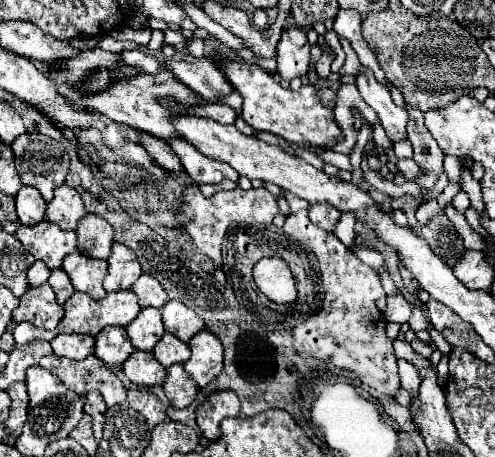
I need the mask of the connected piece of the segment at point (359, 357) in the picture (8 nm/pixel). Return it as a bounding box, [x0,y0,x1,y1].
[283,210,401,396]

